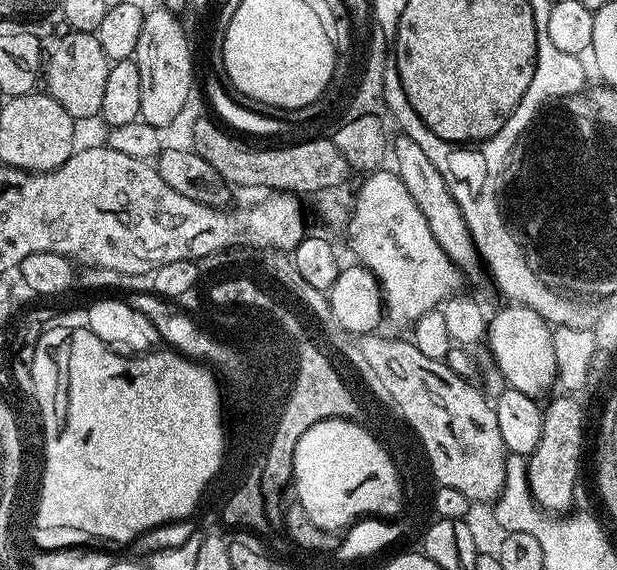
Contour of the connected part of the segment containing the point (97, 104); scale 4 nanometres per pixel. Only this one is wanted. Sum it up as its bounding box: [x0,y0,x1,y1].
[45,30,112,119]

